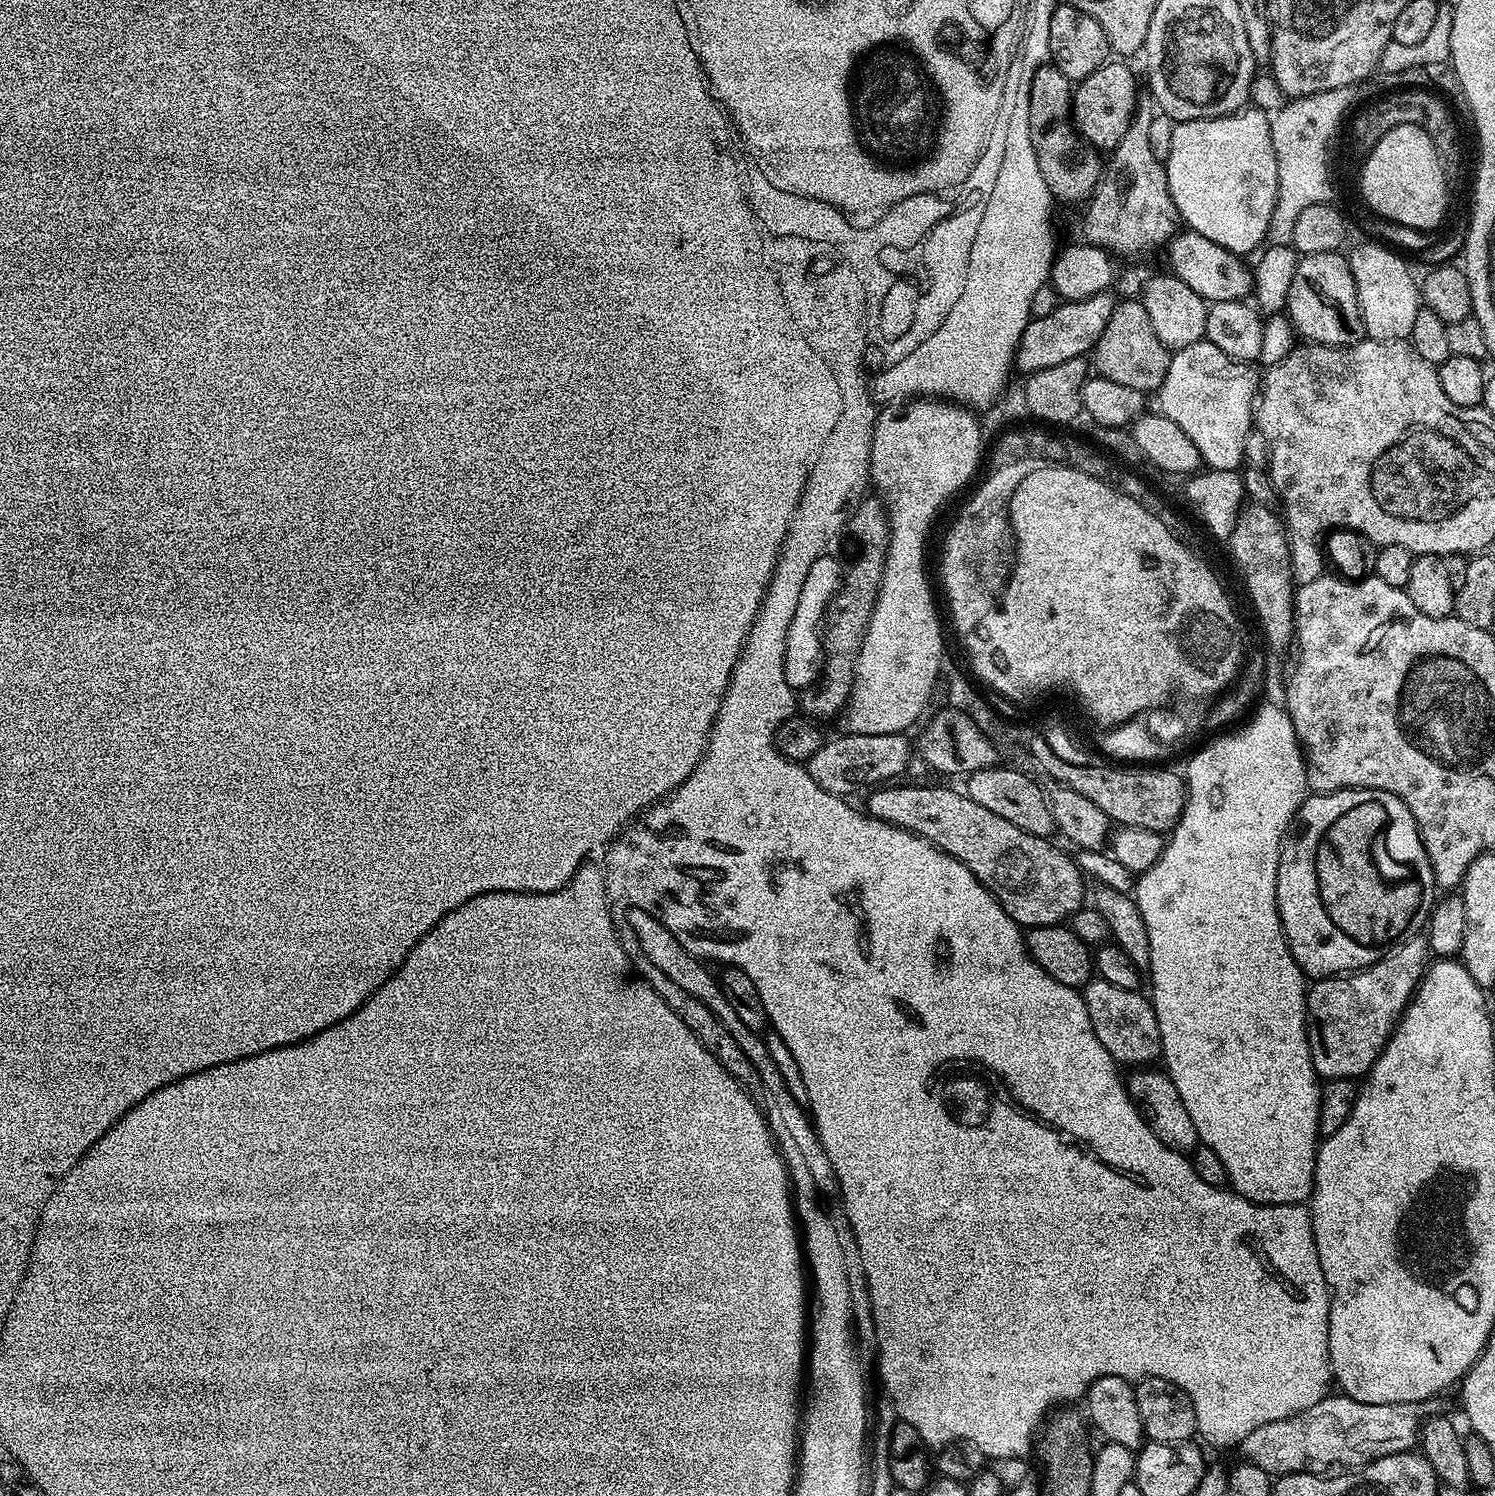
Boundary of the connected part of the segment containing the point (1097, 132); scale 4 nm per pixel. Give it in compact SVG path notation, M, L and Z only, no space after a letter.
M1107 62L1100 69L1075 85L1072 94L1071 119L1077 133L1097 150L1114 150L1122 142L1126 130L1136 115L1136 76L1127 68L1127 63Z

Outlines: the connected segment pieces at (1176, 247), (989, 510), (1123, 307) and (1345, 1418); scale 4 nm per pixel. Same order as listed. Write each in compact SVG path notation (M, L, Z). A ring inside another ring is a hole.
M1191 230L1177 231L1166 245L1167 252L1171 275L1182 278L1182 282L1203 300L1238 300L1253 291L1253 269L1249 265L1247 268L1237 253L1226 250L1226 246L1218 246L1218 242L1210 242L1210 238L1202 238L1202 234Z
M1044 459L1027 465L1019 463L1002 471L992 470L951 524L940 556L940 580L952 624L960 635L961 649L969 650L971 638L984 620L1004 608L1005 596L1015 580L1020 564L1019 529L1013 520L1016 493L1037 472L1057 471L1060 467Z
M1139 298L1121 299L1115 305L1105 330L1095 344L1095 354L1094 368L1099 375L1142 394L1155 393L1160 389L1170 359L1168 348L1158 342L1158 334L1154 334L1154 326L1150 326L1150 314L1146 314L1146 306Z
M1329 1394L1322 1402L1310 1406L1310 1410L1258 1426L1258 1430L1246 1434L1246 1438L1240 1441L1238 1451L1247 1463L1266 1470L1273 1478L1299 1472L1315 1476L1354 1472L1378 1458L1413 1451L1424 1421L1433 1415L1432 1406L1428 1402L1367 1404L1343 1394Z

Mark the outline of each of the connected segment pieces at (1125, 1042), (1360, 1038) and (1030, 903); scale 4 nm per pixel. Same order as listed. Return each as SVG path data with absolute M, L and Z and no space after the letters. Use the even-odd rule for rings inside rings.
M1094 978L1082 990L1084 1005L1098 1040L1117 1063L1148 1066L1161 1057L1161 1032L1151 1001L1138 990L1119 989L1105 980Z
M1427 939L1405 940L1378 962L1359 972L1320 978L1307 989L1308 1045L1317 1077L1350 1080L1363 1077L1382 1054L1400 1023L1430 963Z
M880 786L869 791L867 815L887 824L895 824L908 832L929 840L935 848L942 849L958 862L962 862L984 885L987 891L995 896L1003 906L1004 912L1018 925L1025 929L1041 928L1047 924L1061 924L1071 919L1073 913L1083 907L1084 884L1083 872L1077 866L1075 859L1060 848L1055 848L1051 839L1035 836L1014 822L1006 822L1006 818L998 818L991 810L978 806L963 791L955 792L952 788L890 788Z

